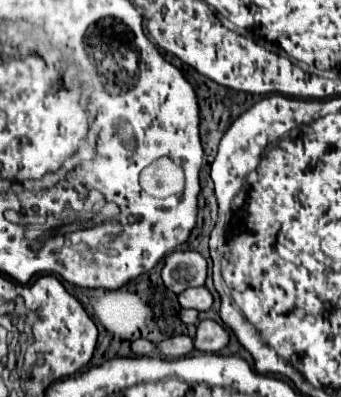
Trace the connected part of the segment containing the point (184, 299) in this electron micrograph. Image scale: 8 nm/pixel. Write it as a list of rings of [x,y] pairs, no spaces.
[[[200,286],[200,288],[188,288],[182,294],[178,294],[178,302],[182,308],[194,308],[194,310],[208,310],[212,306],[212,294]]]

